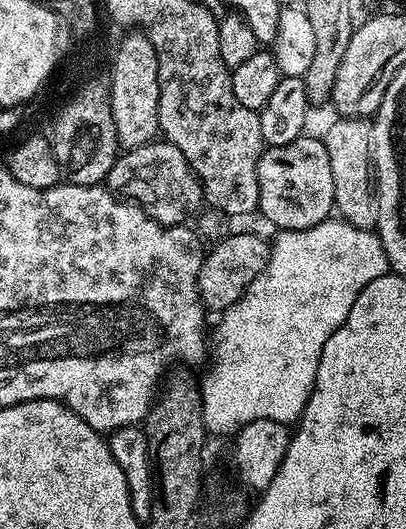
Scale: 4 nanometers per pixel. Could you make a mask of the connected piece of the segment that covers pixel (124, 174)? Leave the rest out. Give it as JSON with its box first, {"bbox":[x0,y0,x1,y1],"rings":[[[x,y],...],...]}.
{"bbox":[107,142,202,226],"rings":[[[150,142],[122,151],[111,166],[107,184],[118,197],[146,209],[155,222],[181,226],[197,207],[202,207],[201,181],[185,155],[168,142]]]}

